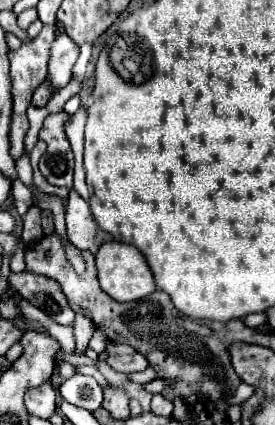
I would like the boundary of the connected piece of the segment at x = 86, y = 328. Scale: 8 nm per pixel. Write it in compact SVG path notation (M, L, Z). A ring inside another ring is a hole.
M76 315L76 320L74 325L74 338L76 340L76 348L74 353L77 355L82 355L88 346L90 338L95 331L94 324L84 316ZM81 318L81 321L78 321Z

